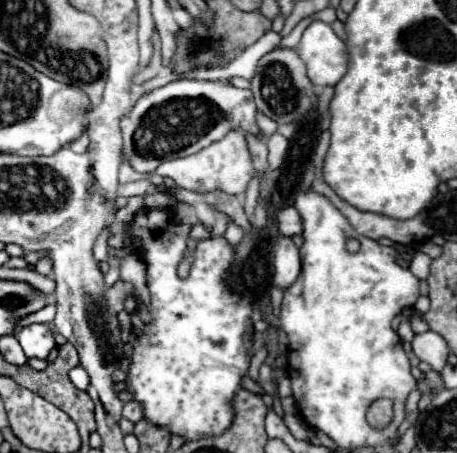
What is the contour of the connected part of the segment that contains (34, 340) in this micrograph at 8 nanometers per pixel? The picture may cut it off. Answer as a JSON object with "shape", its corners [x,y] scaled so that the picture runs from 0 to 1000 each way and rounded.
{"shape":[[[72,713],[72,717],[50,722],[37,740],[37,753],[63,792],[68,788],[103,792],[112,770],[120,770],[116,731],[98,713]]]}

